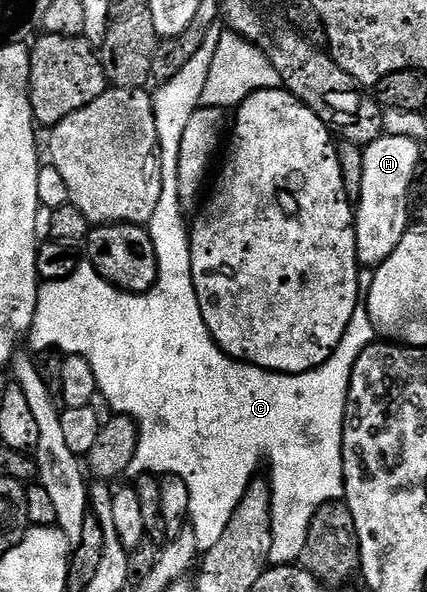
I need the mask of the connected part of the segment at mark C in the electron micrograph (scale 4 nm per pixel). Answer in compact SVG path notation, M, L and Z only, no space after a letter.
M218 27L211 28L209 34L205 34L205 42L201 42L201 50L197 50L197 54L193 54L193 58L189 58L189 62L185 62L185 67L178 74L173 74L173 78L169 78L169 82L158 85L153 92L153 114L155 115L157 134L159 135L159 161L161 162L161 182L163 183L161 198L157 201L157 210L153 214L149 225L150 234L155 240L155 253L159 263L159 276L155 279L155 285L148 292L123 292L119 288L114 288L105 278L101 278L101 274L90 264L80 263L79 269L69 278L48 280L42 285L41 328L43 324L43 332L39 332L40 330L32 331L29 336L29 344L31 340L32 346L30 345L30 347L36 353L58 350L68 356L85 358L89 362L89 366L93 366L93 374L97 378L98 395L101 400L103 396L104 402L112 408L110 410L112 413L128 416L139 428L137 454L131 463L132 469L138 470L140 468L138 471L143 474L179 476L185 482L185 486L189 486L189 524L193 534L197 534L197 546L200 553L208 552L213 546L217 546L217 540L221 538L221 534L225 534L225 526L229 526L229 518L233 518L233 514L237 510L241 498L247 492L247 488L251 485L251 481L256 479L258 472L255 471L258 470L259 463L267 456L268 462L271 463L269 483L271 485L271 529L273 530L270 563L275 566L281 564L294 565L302 557L305 550L305 538L309 534L313 514L317 514L319 507L327 504L330 500L344 499L343 419L347 409L347 391L351 385L353 366L357 366L357 358L361 358L361 354L368 346L376 343L377 337L373 322L369 318L366 303L361 302L357 306L357 310L353 310L353 318L349 322L341 342L335 347L333 354L324 364L308 372L288 374L285 372L267 372L263 368L258 368L256 364L245 364L242 360L234 360L232 356L226 356L220 350L219 343L213 338L213 334L209 334L209 326L205 326L205 318L201 314L201 306L197 302L197 290L193 286L189 220L188 217L183 217L185 209L181 202L179 183L177 182L177 158L181 158L181 134L185 134L185 129L189 127L189 118L193 118L193 114L200 106L231 110L242 104L247 96L251 96L261 89L273 89L282 85L276 67L273 66L271 60L264 55L258 45L244 39L239 33L230 30L223 31L224 33L219 38L219 31Z

